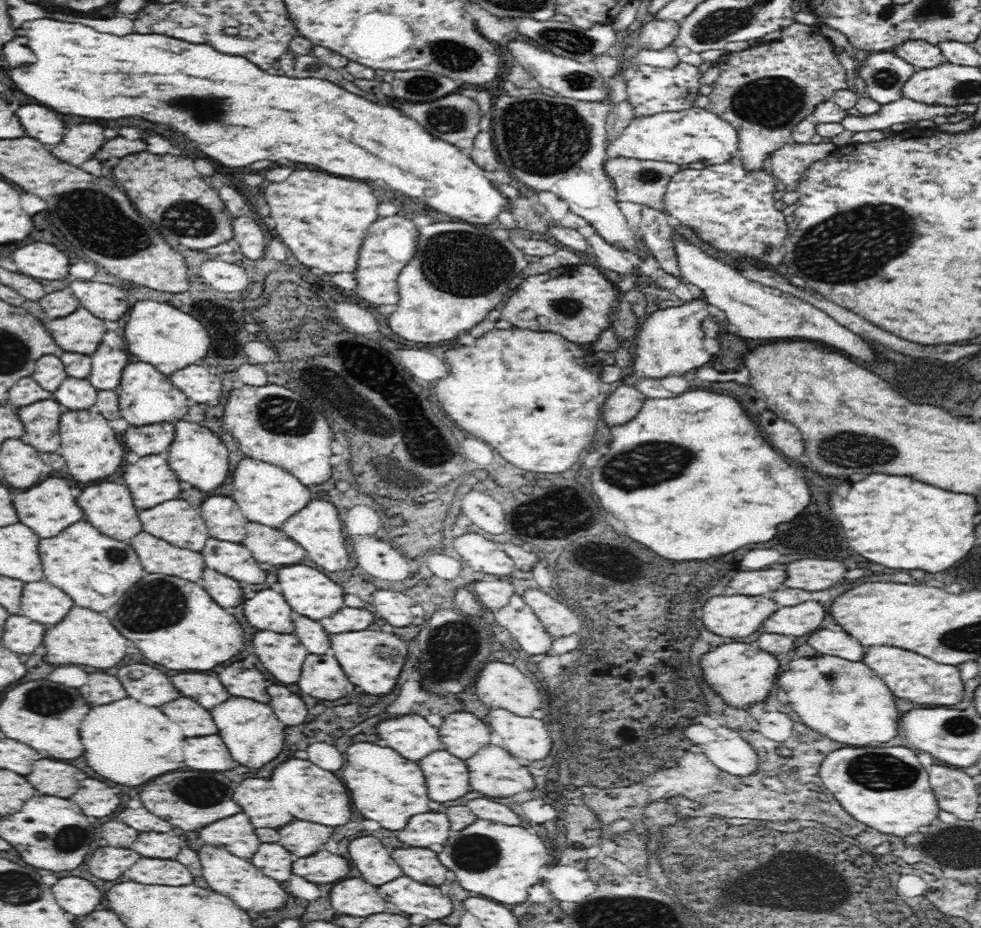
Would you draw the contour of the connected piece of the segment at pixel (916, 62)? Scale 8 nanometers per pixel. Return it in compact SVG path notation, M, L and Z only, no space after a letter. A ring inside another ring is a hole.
M926 40L904 42L900 48L896 48L892 52L896 56L900 56L902 60L906 60L908 64L916 66L918 70L930 70L930 68L936 68L938 64L946 62L942 48L938 48L936 44L930 44Z

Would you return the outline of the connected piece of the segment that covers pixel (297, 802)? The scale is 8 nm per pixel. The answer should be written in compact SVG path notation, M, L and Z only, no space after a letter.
M292 758L282 762L272 770L270 784L274 784L274 792L282 796L282 804L286 804L286 812L298 820L308 820L324 826L340 826L346 824L352 816L350 796L344 784L332 772L320 770L308 760Z

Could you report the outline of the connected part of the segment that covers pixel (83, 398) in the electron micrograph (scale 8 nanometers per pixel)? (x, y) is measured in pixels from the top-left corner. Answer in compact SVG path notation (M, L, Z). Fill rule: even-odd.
M68 376L54 392L54 400L68 410L90 410L98 400L98 390L88 378Z

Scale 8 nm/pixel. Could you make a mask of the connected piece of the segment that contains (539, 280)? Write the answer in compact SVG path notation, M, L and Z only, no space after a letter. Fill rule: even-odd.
M588 264L562 266L548 270L540 276L526 278L504 304L502 320L514 324L514 328L556 332L572 344L594 344L606 328L614 328L614 312L622 300L622 292L604 278L602 268Z

